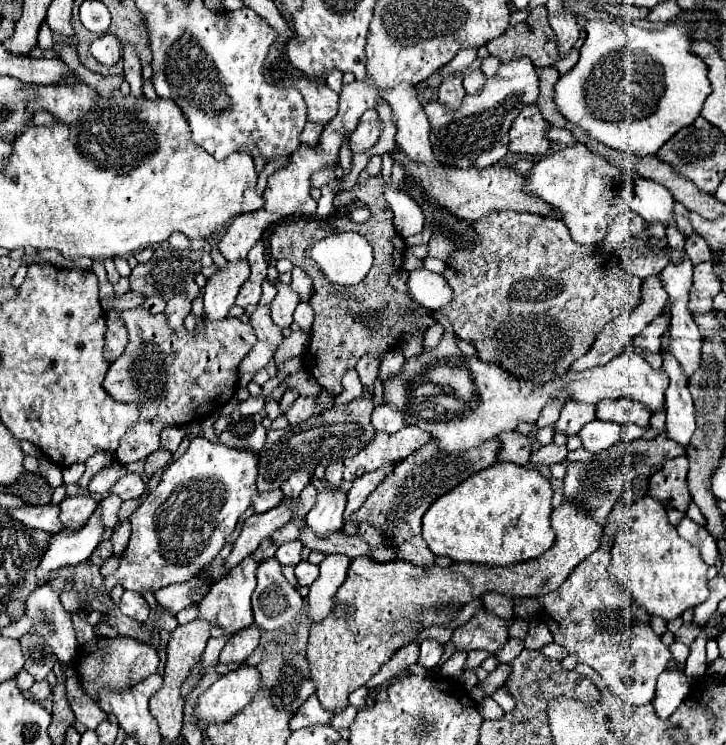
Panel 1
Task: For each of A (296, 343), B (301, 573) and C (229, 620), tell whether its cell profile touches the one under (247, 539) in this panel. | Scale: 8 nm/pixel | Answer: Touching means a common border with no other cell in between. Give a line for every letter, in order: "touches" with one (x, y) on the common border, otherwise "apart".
A: apart
B: apart
C: touches (239, 564)

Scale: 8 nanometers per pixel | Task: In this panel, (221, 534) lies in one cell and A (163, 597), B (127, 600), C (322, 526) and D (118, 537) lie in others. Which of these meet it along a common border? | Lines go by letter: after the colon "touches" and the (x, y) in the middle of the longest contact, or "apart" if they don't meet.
A: touches (173, 584)
B: touches (132, 590)
C: apart
D: touches (129, 538)

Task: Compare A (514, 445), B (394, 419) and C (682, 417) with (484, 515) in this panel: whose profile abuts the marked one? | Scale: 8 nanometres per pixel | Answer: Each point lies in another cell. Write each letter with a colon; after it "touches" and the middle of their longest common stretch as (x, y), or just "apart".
A: touches (514, 463)
B: apart
C: apart

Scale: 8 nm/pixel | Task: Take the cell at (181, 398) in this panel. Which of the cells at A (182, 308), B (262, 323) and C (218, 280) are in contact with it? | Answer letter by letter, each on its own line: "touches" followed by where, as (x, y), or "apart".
A: touches (170, 325)
B: touches (254, 330)
C: touches (216, 319)

